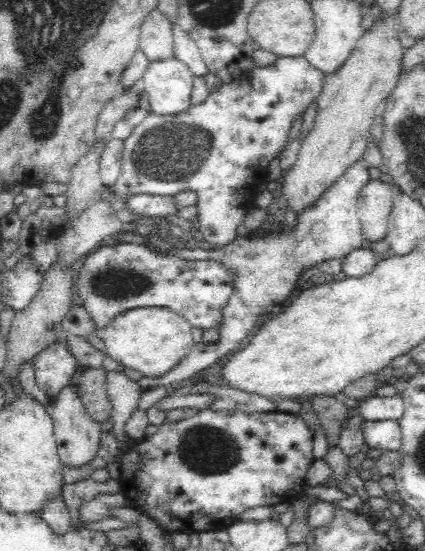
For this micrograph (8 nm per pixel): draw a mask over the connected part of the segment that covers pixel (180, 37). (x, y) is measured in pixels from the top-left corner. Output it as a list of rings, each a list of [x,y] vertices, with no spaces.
[[[177,22],[172,24],[172,35],[174,36],[174,58],[181,60],[195,77],[207,75],[209,70],[201,57],[199,47]]]

